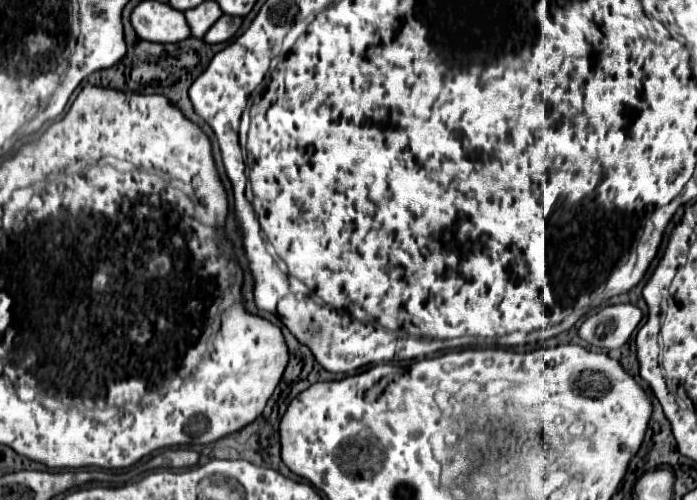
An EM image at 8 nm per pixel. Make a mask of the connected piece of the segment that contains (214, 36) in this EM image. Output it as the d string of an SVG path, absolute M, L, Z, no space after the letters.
M222 16L222 18L218 18L218 22L206 32L204 42L208 42L208 44L226 42L226 40L230 40L230 38L238 32L240 24L242 24L242 18L238 18L238 16Z

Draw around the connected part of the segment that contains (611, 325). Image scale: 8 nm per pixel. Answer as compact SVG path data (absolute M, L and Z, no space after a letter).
M612 304L588 316L578 330L578 336L592 346L614 350L630 338L640 320L642 312L634 304Z

